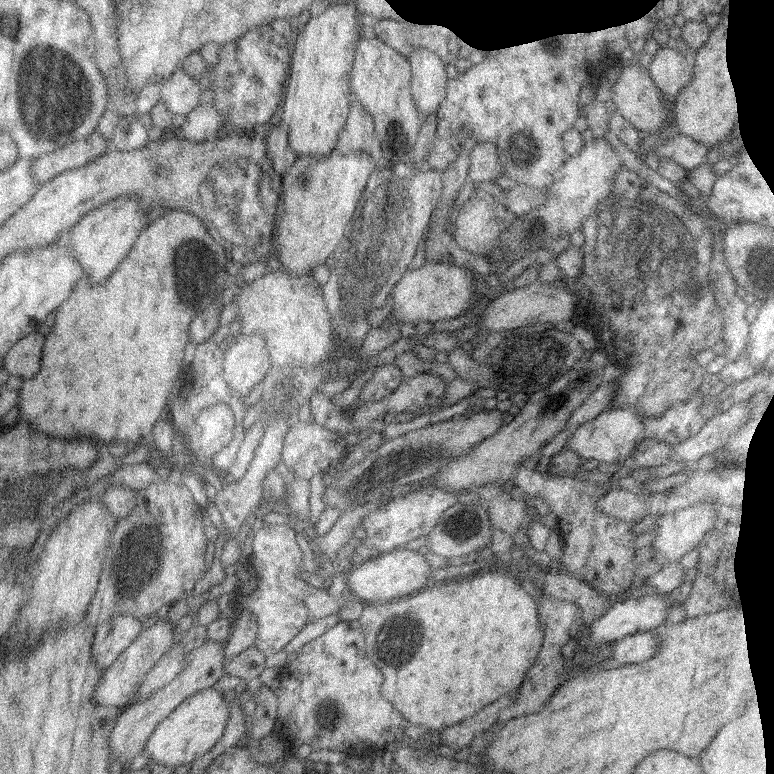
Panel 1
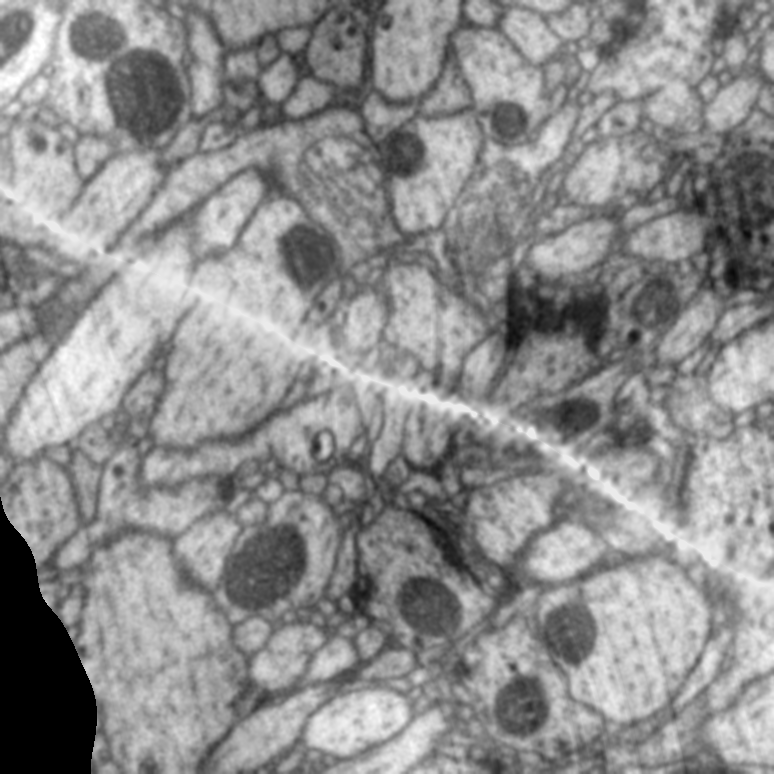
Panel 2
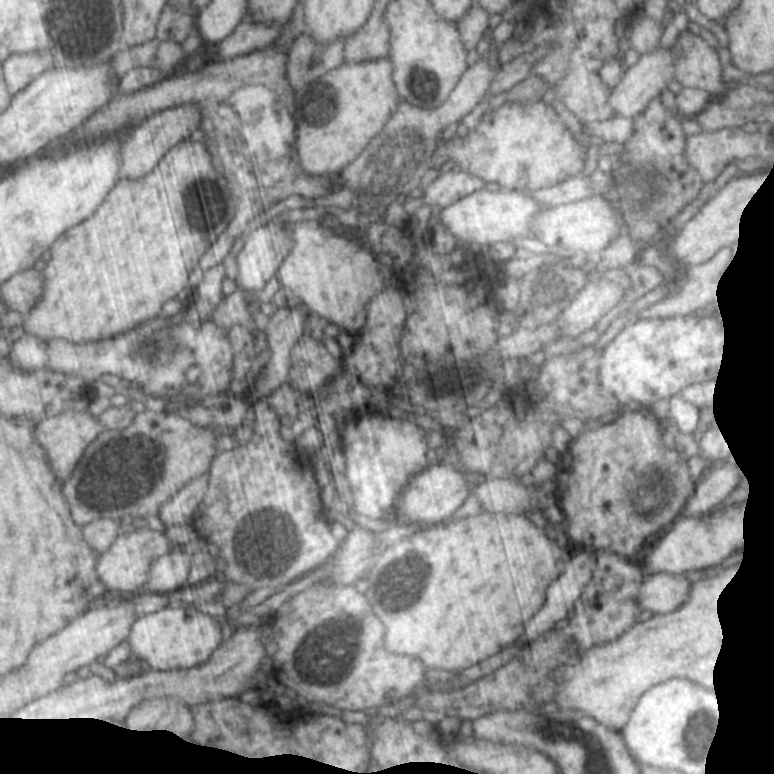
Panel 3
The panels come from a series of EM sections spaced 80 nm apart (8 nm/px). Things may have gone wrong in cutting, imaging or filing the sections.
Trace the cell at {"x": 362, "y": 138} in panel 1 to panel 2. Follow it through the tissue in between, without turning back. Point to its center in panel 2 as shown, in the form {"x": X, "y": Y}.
{"x": 452, "y": 94}

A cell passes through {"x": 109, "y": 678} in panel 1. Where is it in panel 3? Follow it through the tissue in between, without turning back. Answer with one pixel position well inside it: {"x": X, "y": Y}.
{"x": 125, "y": 569}

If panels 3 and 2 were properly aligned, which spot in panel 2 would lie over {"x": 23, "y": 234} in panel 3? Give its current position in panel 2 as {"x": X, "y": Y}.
{"x": 142, "y": 333}

